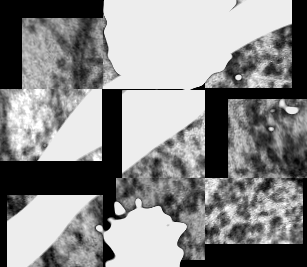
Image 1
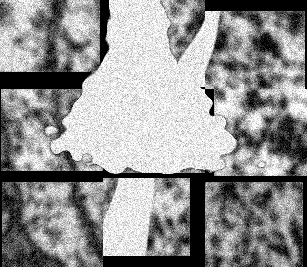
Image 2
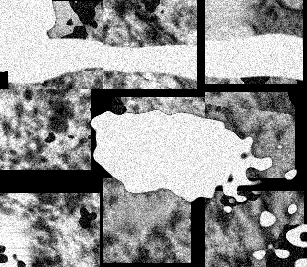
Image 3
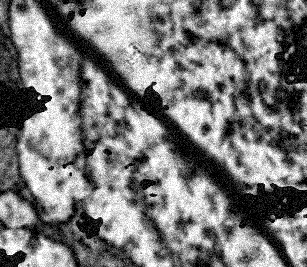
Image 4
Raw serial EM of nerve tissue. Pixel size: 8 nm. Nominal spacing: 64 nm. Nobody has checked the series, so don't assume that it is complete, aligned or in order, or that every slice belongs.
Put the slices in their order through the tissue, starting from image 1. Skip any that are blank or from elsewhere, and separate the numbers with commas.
1, 2, 3, 4

